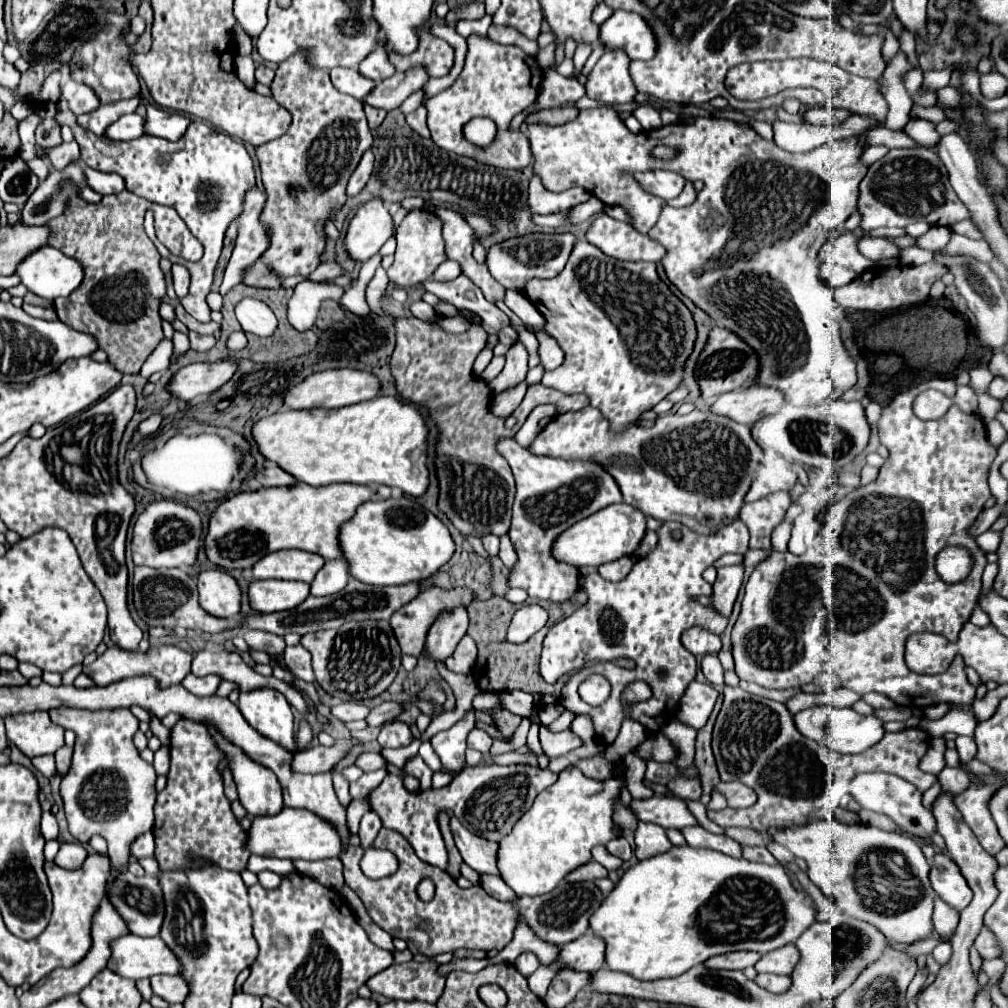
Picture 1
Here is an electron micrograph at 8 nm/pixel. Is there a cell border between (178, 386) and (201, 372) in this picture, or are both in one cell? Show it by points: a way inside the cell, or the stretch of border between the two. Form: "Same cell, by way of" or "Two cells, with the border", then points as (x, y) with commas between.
Same cell, by way of (189, 379)

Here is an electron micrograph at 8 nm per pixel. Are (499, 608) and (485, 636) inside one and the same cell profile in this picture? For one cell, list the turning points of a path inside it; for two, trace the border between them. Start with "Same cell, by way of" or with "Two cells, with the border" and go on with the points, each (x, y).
Same cell, by way of (484, 621)

